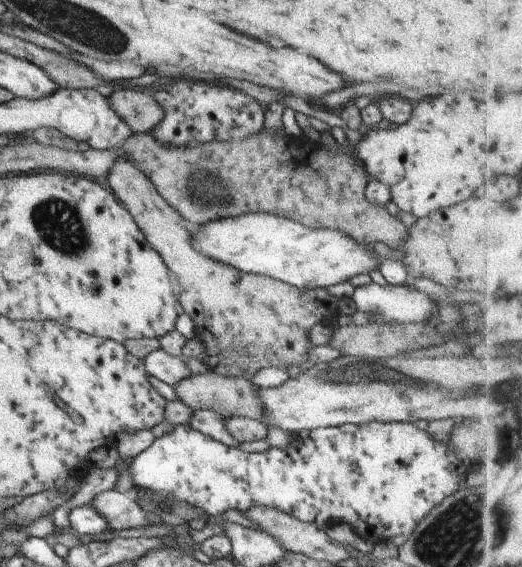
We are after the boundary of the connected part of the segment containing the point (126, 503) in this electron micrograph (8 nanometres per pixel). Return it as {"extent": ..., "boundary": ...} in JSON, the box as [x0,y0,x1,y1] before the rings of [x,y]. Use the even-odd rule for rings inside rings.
{"extent":[91,489,149,529],"boundary":[[[109,489],[98,494],[91,508],[98,512],[106,520],[109,529],[127,529],[149,526],[144,512],[126,493],[118,493],[115,489]]]}

